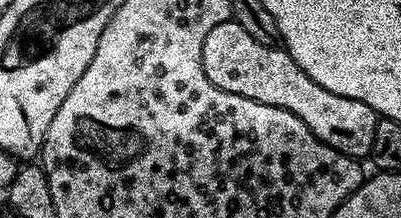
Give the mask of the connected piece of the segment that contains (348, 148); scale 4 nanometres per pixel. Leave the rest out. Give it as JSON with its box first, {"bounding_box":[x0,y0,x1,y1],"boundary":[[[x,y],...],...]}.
{"bounding_box":[203,19,381,157],"boundary":[[[230,19],[209,30],[203,47],[203,65],[213,86],[229,94],[241,94],[241,98],[297,114],[297,118],[309,126],[317,139],[333,146],[333,150],[343,156],[370,157],[373,134],[377,134],[377,122],[381,117],[365,106],[365,102],[333,94],[333,90],[325,90],[325,86],[313,82],[313,78],[309,78],[309,74],[305,74],[305,70],[291,59],[286,48],[261,46],[257,38],[252,38],[247,31],[241,30],[241,26],[237,26],[235,20]]]}

